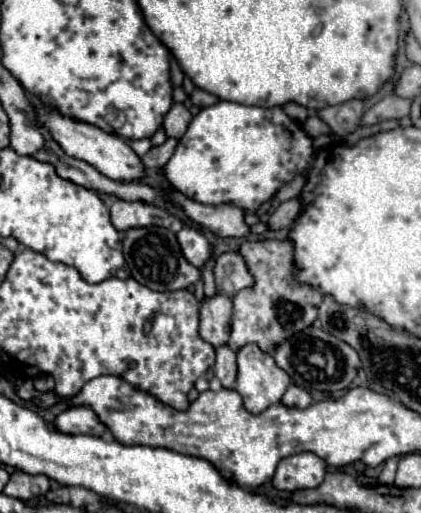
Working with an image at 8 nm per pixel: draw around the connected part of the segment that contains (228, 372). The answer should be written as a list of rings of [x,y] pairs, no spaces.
[[[219,346],[217,348],[217,362],[213,366],[213,372],[225,388],[235,388],[237,362],[235,362],[235,352],[229,346]]]

